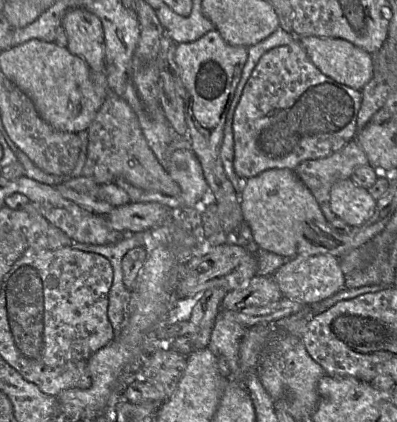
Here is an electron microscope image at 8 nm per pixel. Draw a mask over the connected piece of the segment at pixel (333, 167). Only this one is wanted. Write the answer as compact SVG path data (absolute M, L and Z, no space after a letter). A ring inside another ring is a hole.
M352 139L330 156L302 161L293 171L310 190L317 203L322 204L328 203L330 189L335 182L350 179L357 167L368 163L365 152Z

